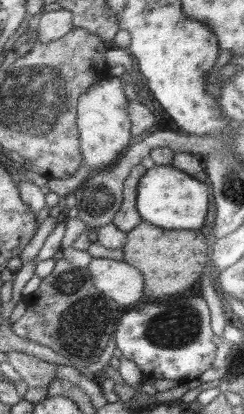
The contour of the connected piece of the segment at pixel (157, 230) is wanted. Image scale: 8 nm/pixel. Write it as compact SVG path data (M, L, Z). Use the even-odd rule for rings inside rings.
M141 221L127 236L122 248L124 261L145 276L145 296L153 296L155 300L171 298L191 290L199 280L207 260L207 242L200 230L167 230Z

